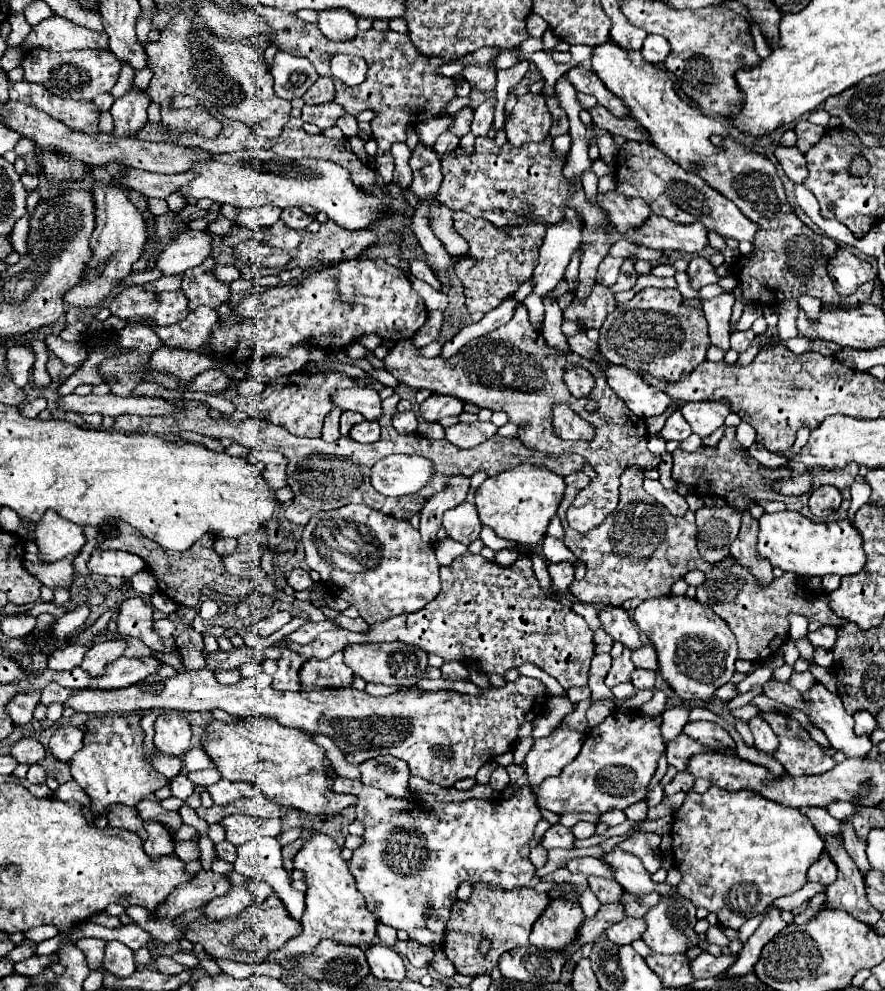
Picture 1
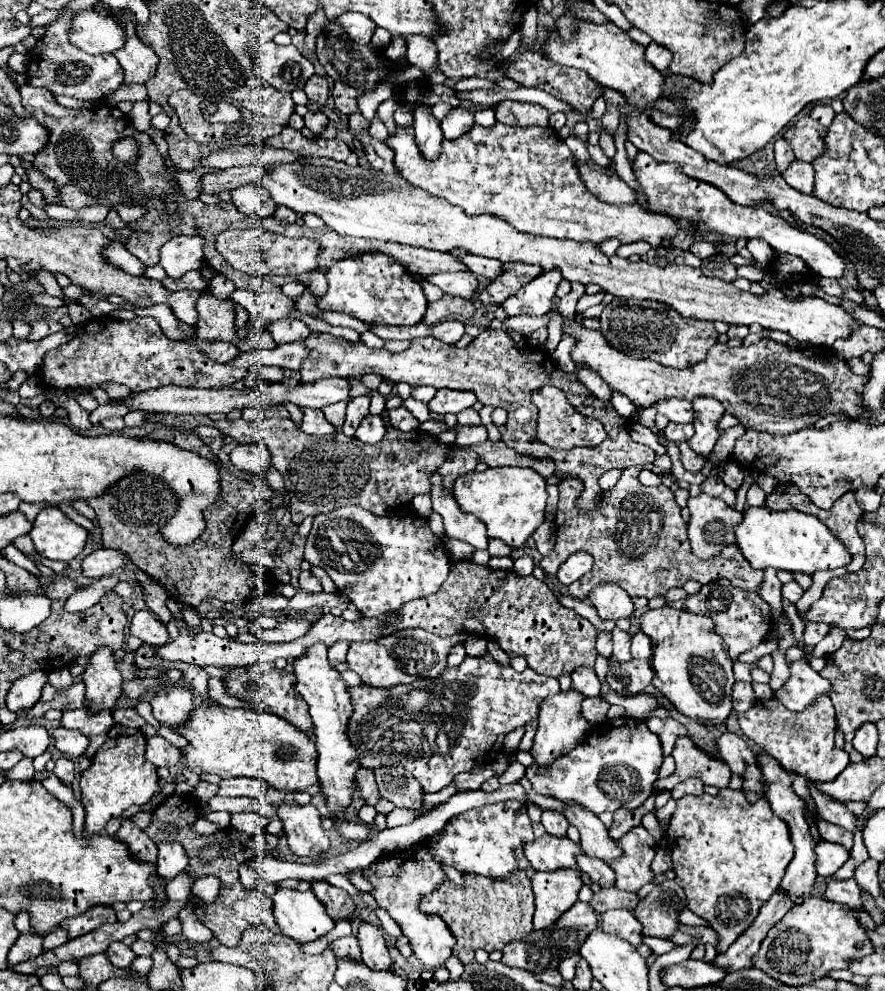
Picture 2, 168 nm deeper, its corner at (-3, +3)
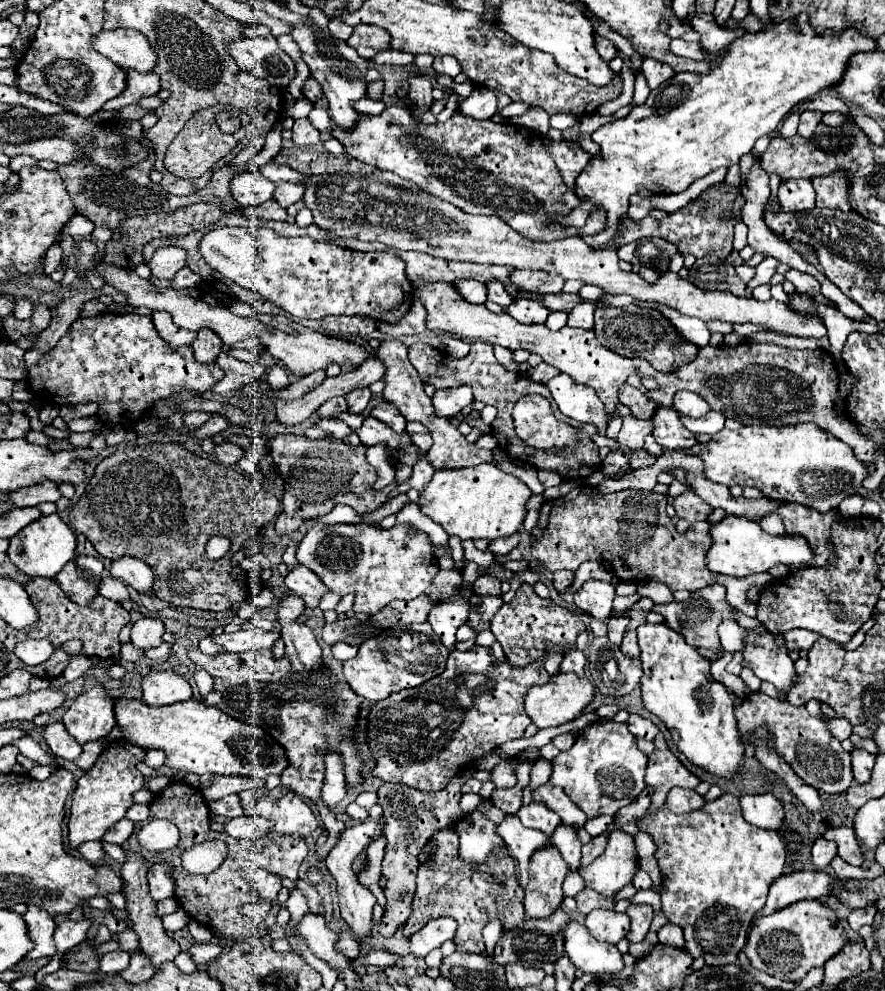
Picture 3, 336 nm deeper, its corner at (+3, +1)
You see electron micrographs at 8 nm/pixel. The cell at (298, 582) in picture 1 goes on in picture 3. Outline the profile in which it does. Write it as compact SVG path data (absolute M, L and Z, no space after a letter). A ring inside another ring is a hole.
M305 566L291 568L291 572L285 578L285 584L291 592L297 592L309 608L315 608L319 604L319 598L329 592L327 586L319 580L319 576L315 576L315 572L311 572Z

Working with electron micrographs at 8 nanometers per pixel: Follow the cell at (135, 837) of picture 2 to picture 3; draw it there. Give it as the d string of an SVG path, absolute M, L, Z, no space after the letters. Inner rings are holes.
M125 852L125 856L127 856L127 860L125 860L125 864L121 864L121 876L127 882L127 888L125 888L127 912L129 912L129 918L133 920L133 930L139 936L141 952L149 956L153 968L157 970L157 968L161 968L163 962L169 962L179 954L179 944L167 936L161 916L157 914L157 902L149 896L149 884L147 884L149 864L145 864L145 860L141 860L141 856L137 856L137 852Z

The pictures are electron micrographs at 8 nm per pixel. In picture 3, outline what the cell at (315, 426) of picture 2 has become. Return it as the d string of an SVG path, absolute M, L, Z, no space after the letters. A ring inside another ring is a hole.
M319 418L319 420L315 422L315 428L327 432L327 434L333 436L333 438L345 438L347 434L353 432L343 420L335 420L335 418L329 418L329 420L327 420L327 418Z

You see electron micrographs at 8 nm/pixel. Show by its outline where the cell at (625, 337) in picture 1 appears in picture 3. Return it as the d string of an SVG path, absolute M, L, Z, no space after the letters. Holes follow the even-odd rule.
M635 304L623 306L623 308L597 306L593 332L595 332L597 340L611 352L625 356L625 358L645 358L659 372L671 372L675 368L675 364L683 366L687 362L691 362L699 352L699 346L681 338L677 334L675 326L671 324L671 320L665 318L659 310L643 308L643 306L635 306Z

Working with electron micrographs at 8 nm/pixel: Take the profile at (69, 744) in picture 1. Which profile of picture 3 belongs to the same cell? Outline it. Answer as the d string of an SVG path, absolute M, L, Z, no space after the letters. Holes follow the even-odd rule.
M61 722L47 724L43 736L53 754L63 760L75 760L81 754L81 744L77 744L77 740L73 740L73 736L65 732L65 726Z

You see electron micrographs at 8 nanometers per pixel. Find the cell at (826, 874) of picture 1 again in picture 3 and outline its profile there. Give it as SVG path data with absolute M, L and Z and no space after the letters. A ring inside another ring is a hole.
M817 838L813 844L813 852L811 852L811 862L815 866L815 870L827 870L827 866L833 862L833 858L837 856L837 846L825 838Z

